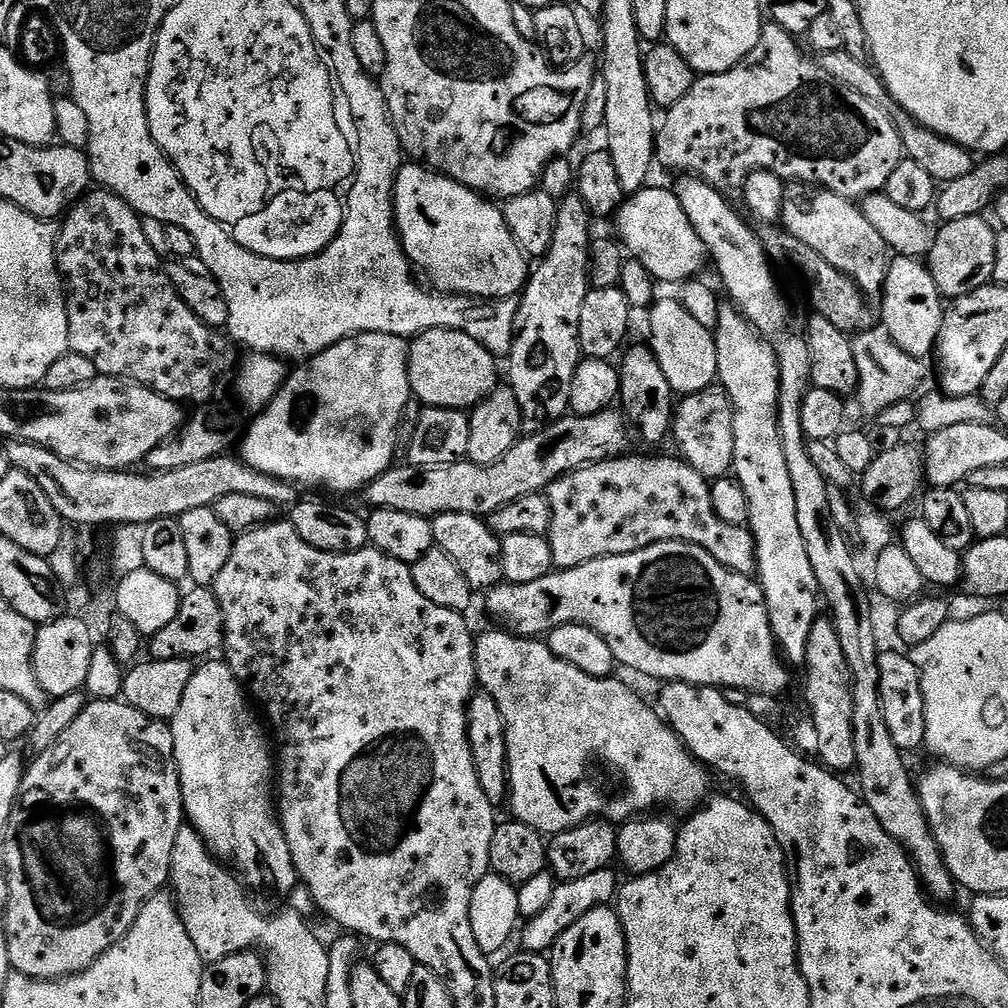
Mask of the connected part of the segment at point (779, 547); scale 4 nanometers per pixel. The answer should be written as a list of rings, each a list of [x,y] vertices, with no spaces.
[[[735,306],[721,309],[714,335],[718,383],[726,390],[734,414],[732,472],[750,506],[747,527],[756,543],[755,575],[764,592],[776,647],[789,665],[800,666],[806,658],[810,632],[818,619],[819,612],[816,611],[822,608],[822,597],[806,554],[806,542],[802,542],[802,530],[798,530],[794,486],[790,486],[790,470],[786,470],[786,454],[782,454],[782,438],[778,430],[778,358]]]

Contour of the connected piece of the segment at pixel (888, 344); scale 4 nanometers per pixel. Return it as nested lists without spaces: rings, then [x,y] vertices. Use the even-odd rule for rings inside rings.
[[[875,324],[874,327],[865,330],[859,331],[852,341],[859,374],[856,402],[864,415],[875,418],[894,403],[911,399],[915,395],[912,393],[922,380],[923,363],[900,350],[883,325]]]

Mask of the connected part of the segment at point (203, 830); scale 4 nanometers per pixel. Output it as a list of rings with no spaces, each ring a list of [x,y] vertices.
[[[216,658],[209,659],[207,662],[201,663],[199,667],[193,671],[190,686],[186,686],[186,694],[182,694],[182,706],[178,706],[178,714],[172,717],[170,721],[172,737],[174,738],[176,768],[180,771],[180,789],[182,790],[182,798],[184,799],[184,814],[187,823],[195,828],[196,833],[202,837],[209,852],[211,852],[217,860],[235,869],[241,881],[243,881],[249,889],[277,888],[280,892],[288,892],[295,884],[298,884],[298,877],[296,875],[294,862],[290,858],[290,846],[286,846],[284,831],[278,819],[278,808],[274,803],[274,748],[270,743],[269,737],[268,740],[264,737],[265,725],[263,723],[260,725],[259,722],[256,721],[256,716],[252,713],[253,705],[250,703],[249,697],[246,695],[240,680],[230,670],[230,666],[227,662],[221,662],[219,659],[217,660],[218,661],[216,661]]]

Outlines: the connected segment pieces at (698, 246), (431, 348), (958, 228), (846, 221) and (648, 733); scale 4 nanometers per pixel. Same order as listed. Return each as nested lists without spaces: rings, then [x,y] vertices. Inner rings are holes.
[[[645,186],[639,192],[631,193],[620,205],[620,211],[614,217],[616,228],[620,231],[619,243],[629,248],[631,255],[646,270],[650,270],[652,279],[657,282],[665,280],[668,286],[676,286],[680,281],[699,277],[706,264],[706,253],[702,238],[690,226],[682,202],[678,202],[675,191],[668,188]]]
[[[435,328],[421,332],[408,344],[408,377],[412,396],[430,408],[471,410],[498,386],[497,357],[461,332]]]
[[[978,215],[950,220],[943,225],[944,229],[937,236],[935,233],[926,257],[926,265],[942,297],[969,296],[992,280],[997,229],[991,228],[984,219],[983,215]]]
[[[789,183],[784,189],[782,228],[807,251],[817,252],[830,266],[850,277],[861,292],[879,293],[887,278],[890,249],[888,243],[866,222],[863,211],[853,201],[818,188],[814,184]]]
[[[511,631],[488,632],[476,640],[476,678],[479,687],[498,702],[498,710],[502,710],[502,718],[506,726],[506,754],[508,755],[508,798],[512,804],[511,815],[521,824],[538,830],[545,837],[551,838],[559,832],[565,832],[579,824],[589,823],[593,818],[604,822],[627,822],[633,818],[643,817],[651,808],[673,808],[676,812],[691,813],[705,803],[708,792],[708,776],[710,772],[701,764],[681,742],[674,731],[655,707],[652,708],[632,688],[627,688],[617,678],[594,678],[590,674],[582,674],[578,666],[570,666],[570,662],[562,662],[548,649],[547,643],[536,638],[517,638]]]

